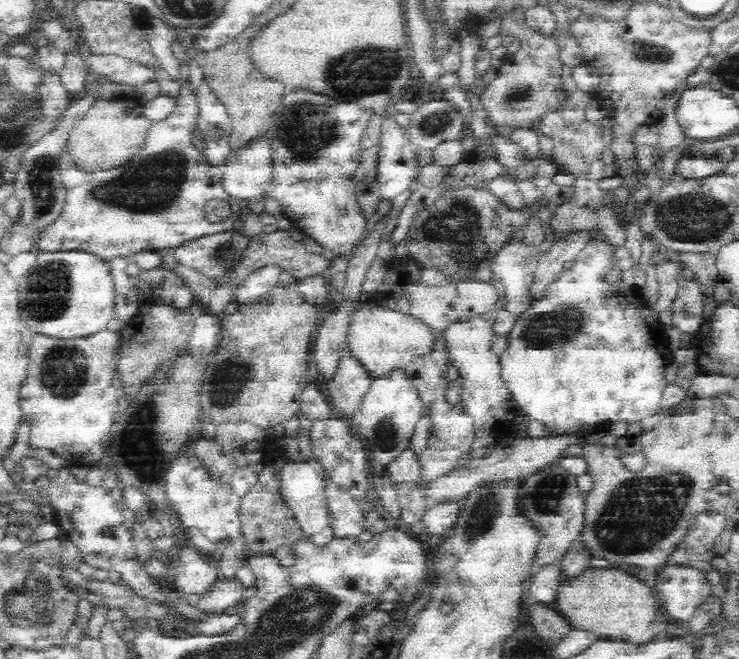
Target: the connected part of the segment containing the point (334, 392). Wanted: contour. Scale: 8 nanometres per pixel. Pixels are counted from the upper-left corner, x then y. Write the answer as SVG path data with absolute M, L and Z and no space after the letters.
M347 354L340 358L338 370L328 383L331 408L336 418L346 424L354 419L372 381L357 360Z

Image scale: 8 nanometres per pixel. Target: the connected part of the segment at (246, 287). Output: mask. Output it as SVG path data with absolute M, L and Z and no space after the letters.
M276 265L256 270L238 285L236 296L240 304L254 304L271 288L279 285L279 276L283 271Z

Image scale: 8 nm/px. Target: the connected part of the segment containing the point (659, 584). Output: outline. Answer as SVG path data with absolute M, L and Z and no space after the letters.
M666 564L656 570L655 582L652 588L655 598L667 619L677 625L688 624L693 618L695 610L710 597L712 592L711 584L708 583L704 572L694 567L678 564Z

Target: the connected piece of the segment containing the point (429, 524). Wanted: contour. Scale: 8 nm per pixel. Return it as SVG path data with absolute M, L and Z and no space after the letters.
M461 501L431 504L422 518L424 531L430 536L437 537L448 534L460 516L460 510L462 510Z

